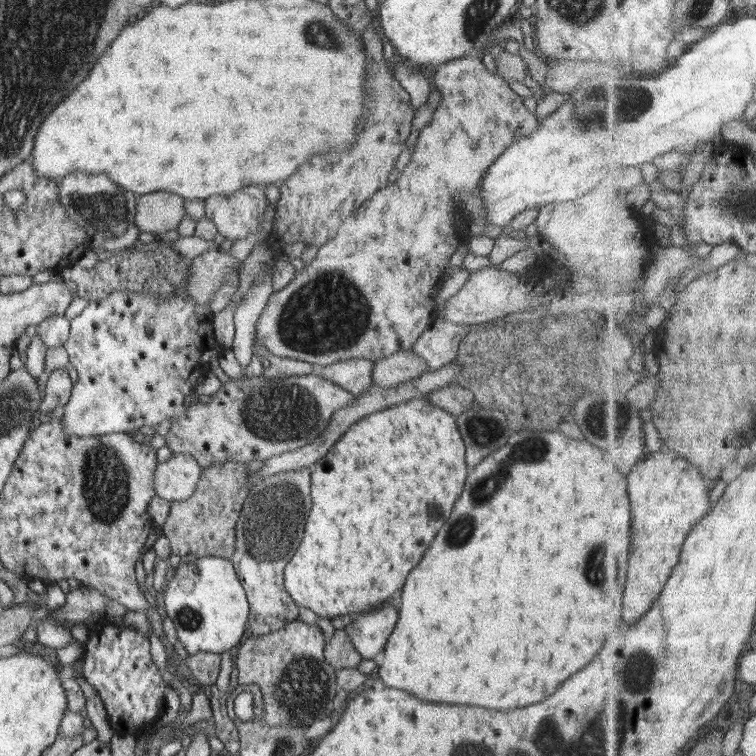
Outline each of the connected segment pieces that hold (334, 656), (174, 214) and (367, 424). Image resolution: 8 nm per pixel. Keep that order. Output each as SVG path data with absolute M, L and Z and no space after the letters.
M335 629L332 638L326 640L324 658L336 671L343 668L357 668L362 660L345 629Z
M160 190L137 196L135 223L141 232L150 232L157 237L169 230L176 230L178 224L186 216L185 199L177 194Z
M425 396L402 401L390 408L362 417L327 452L310 467L312 508L310 508L310 514L306 520L306 530L302 534L304 536L302 544L298 546L296 554L293 553L284 567L284 587L298 607L309 608L317 616L331 619L335 616L357 615L360 610L364 612L370 606L380 604L386 598L394 596L394 592L404 586L408 572L420 562L424 550L434 540L436 532L442 528L446 518L450 516L452 504L456 502L456 498L460 496L460 492L464 488L468 468L464 462L465 444L456 424L456 416L446 409L432 404Z

